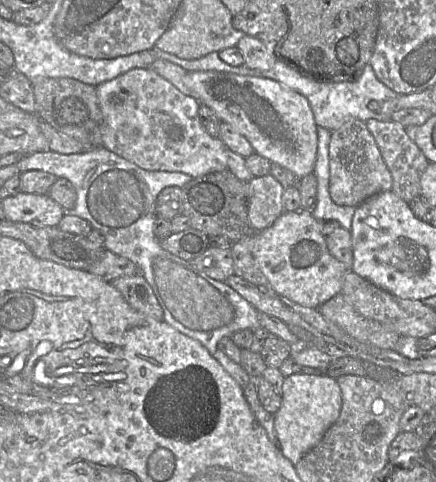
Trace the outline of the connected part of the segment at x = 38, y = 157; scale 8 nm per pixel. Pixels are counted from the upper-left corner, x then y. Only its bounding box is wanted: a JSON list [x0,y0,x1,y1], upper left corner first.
[16,146,261,356]

